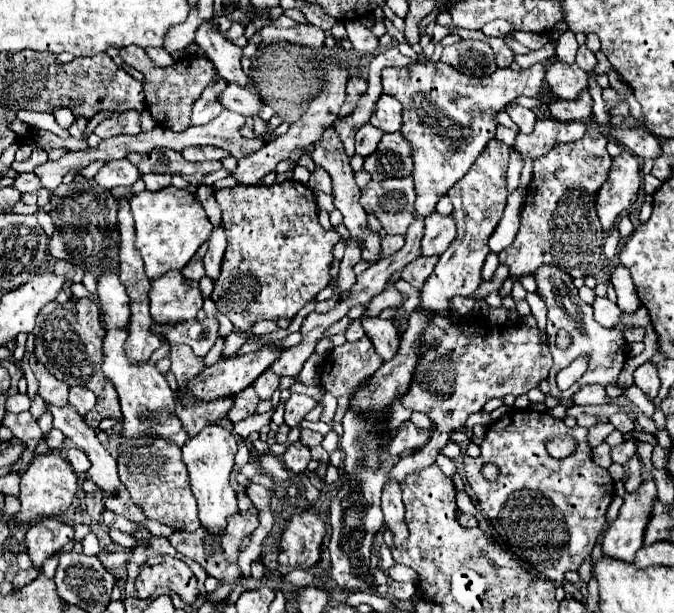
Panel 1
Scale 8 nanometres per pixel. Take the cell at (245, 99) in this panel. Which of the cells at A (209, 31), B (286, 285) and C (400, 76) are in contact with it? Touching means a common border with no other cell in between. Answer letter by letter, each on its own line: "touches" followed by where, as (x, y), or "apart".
A: touches (235, 82)
B: apart
C: apart

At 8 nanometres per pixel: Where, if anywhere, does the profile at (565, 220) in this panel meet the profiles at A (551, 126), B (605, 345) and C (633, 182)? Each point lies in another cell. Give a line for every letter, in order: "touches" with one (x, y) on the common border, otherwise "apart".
A: touches (562, 142)
B: touches (555, 267)
C: touches (597, 195)

